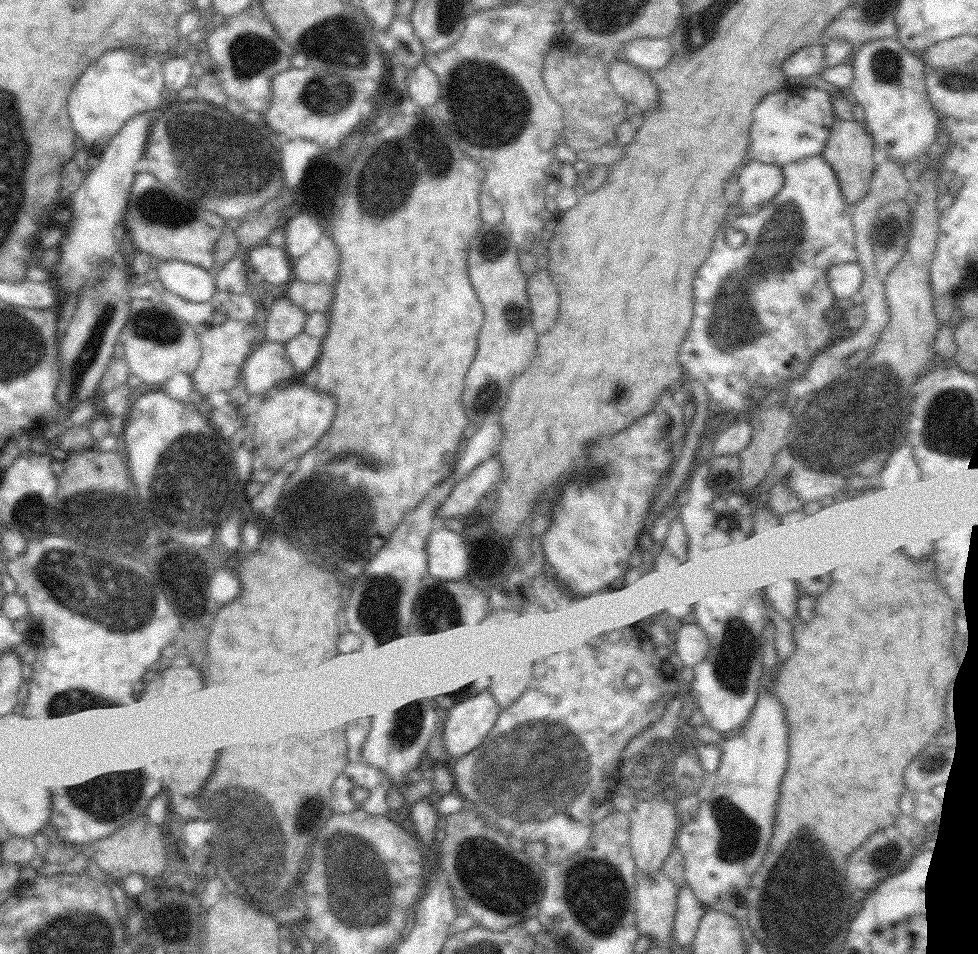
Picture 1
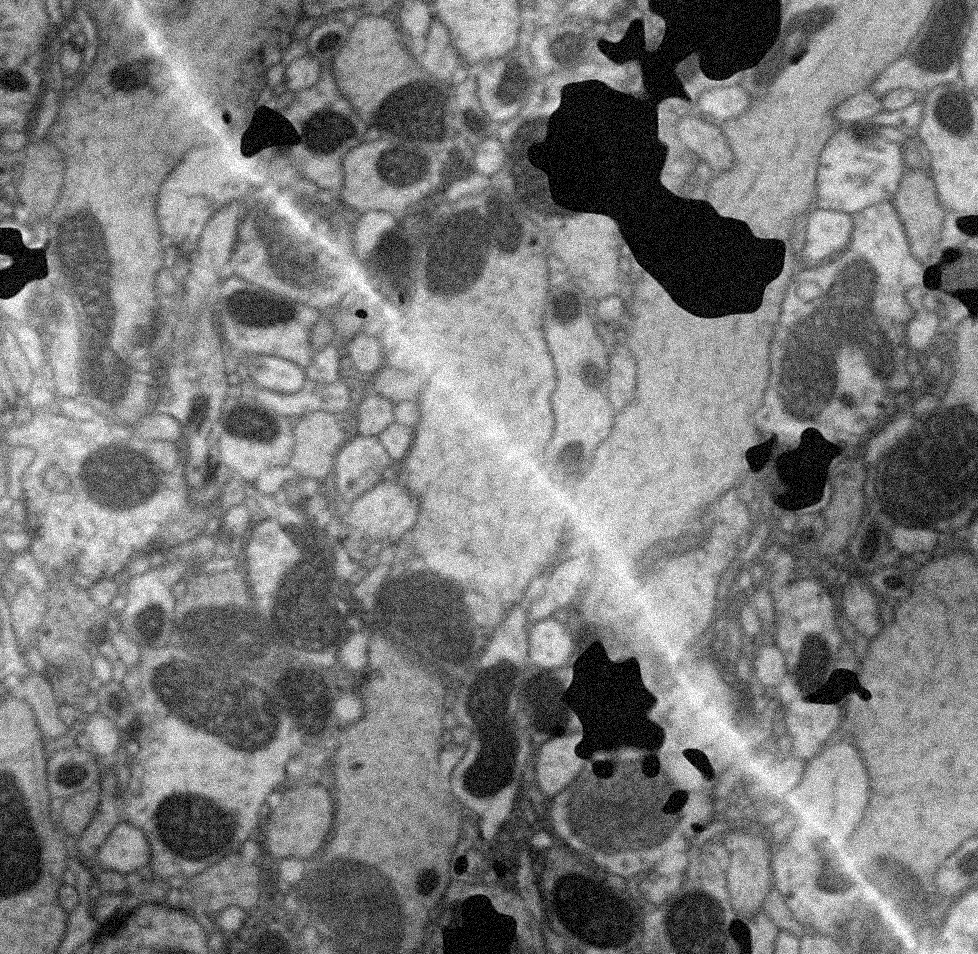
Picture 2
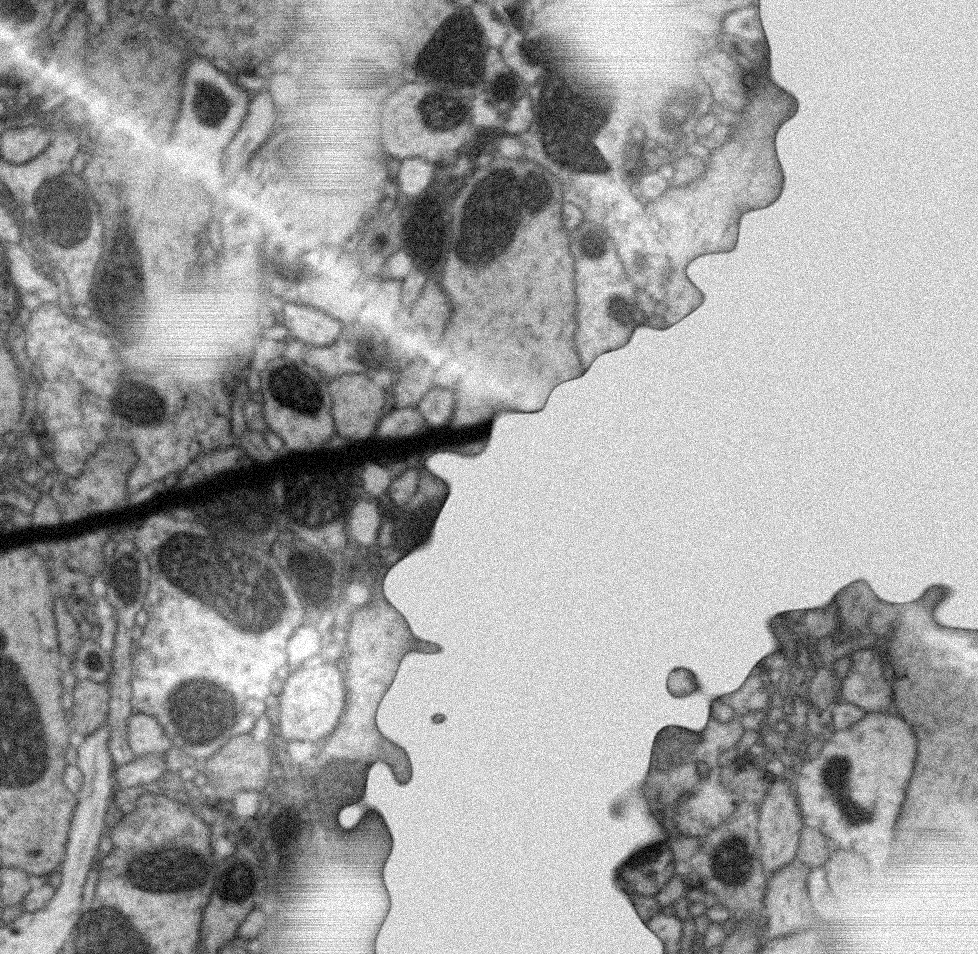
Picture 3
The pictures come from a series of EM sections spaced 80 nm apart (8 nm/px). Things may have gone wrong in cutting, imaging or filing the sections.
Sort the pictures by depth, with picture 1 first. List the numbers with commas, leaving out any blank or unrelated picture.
1, 2, 3

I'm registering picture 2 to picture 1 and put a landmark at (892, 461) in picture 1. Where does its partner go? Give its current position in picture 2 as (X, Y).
(974, 511)

